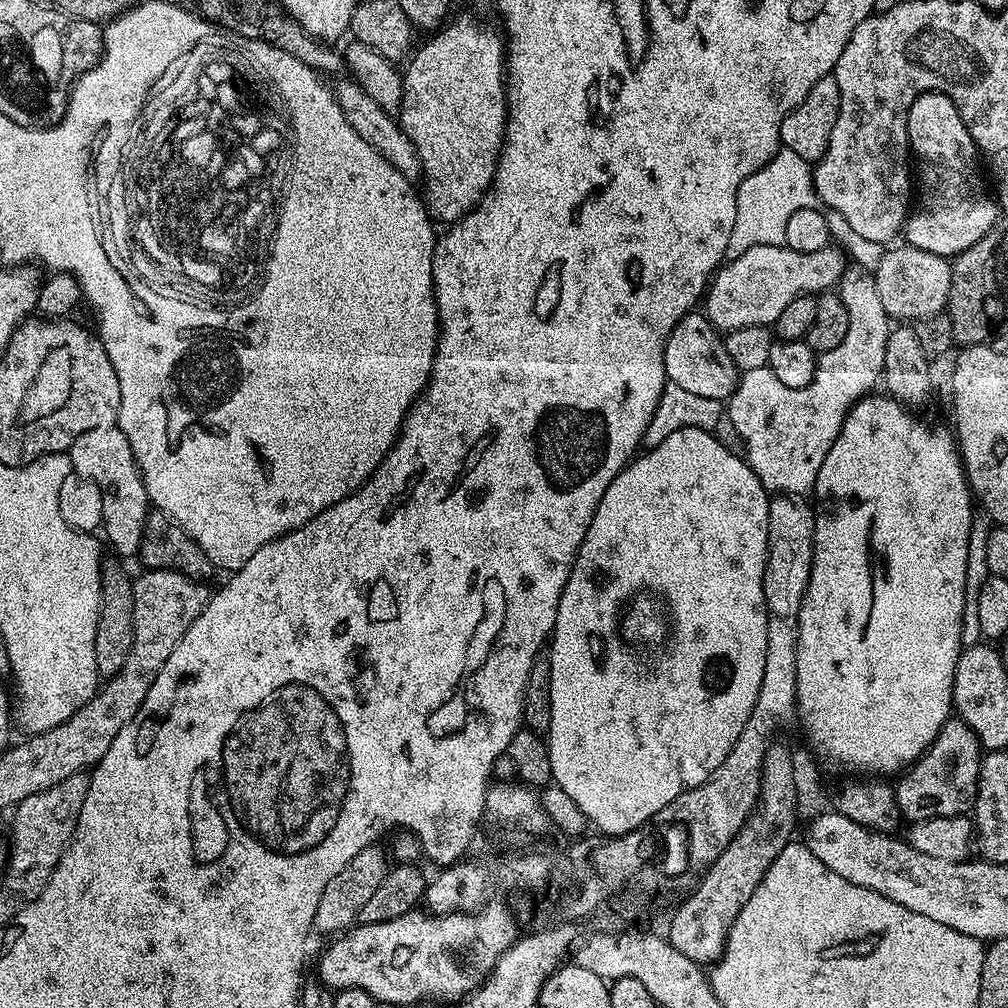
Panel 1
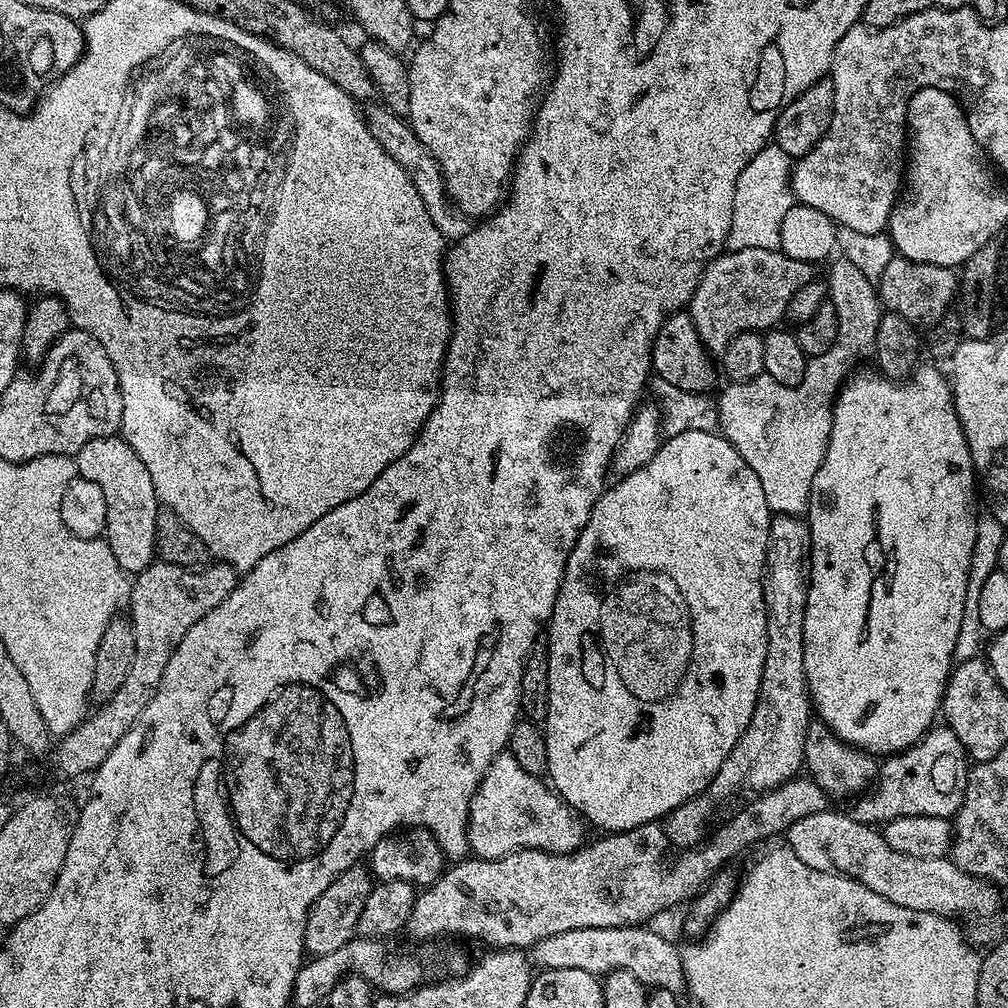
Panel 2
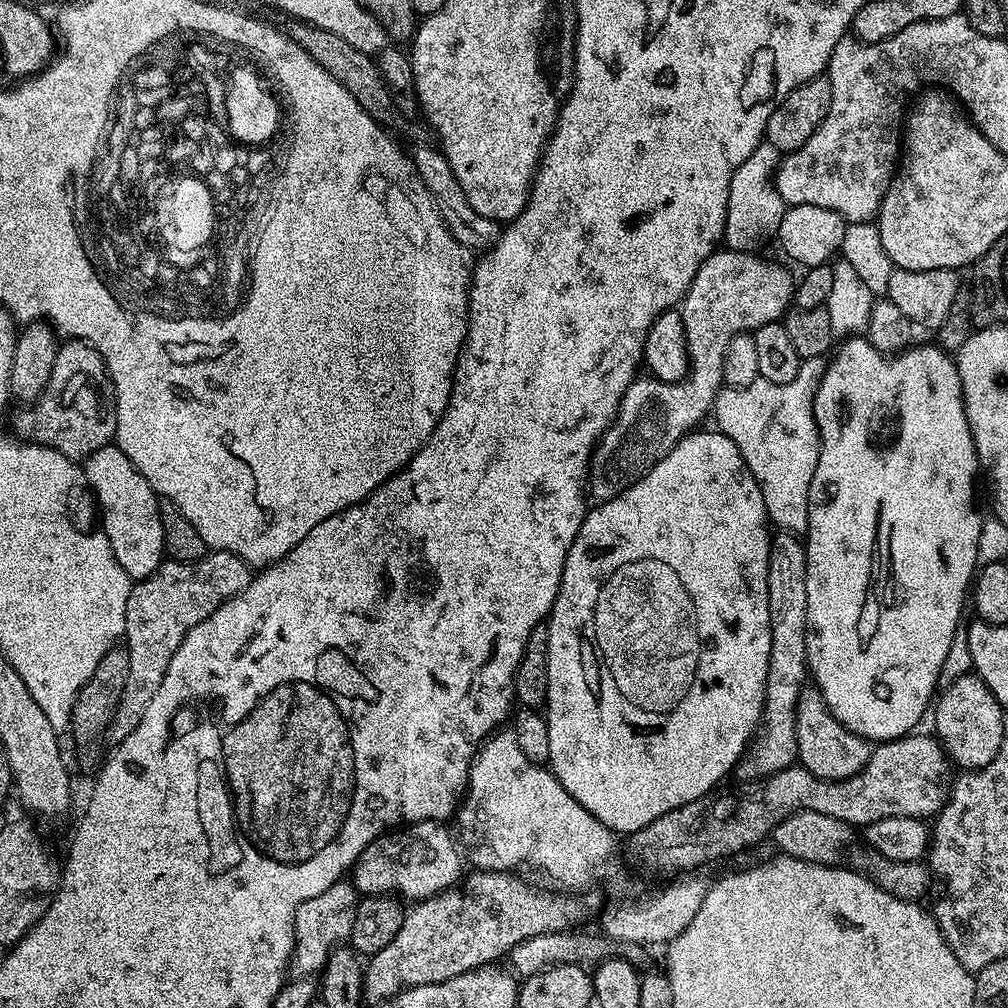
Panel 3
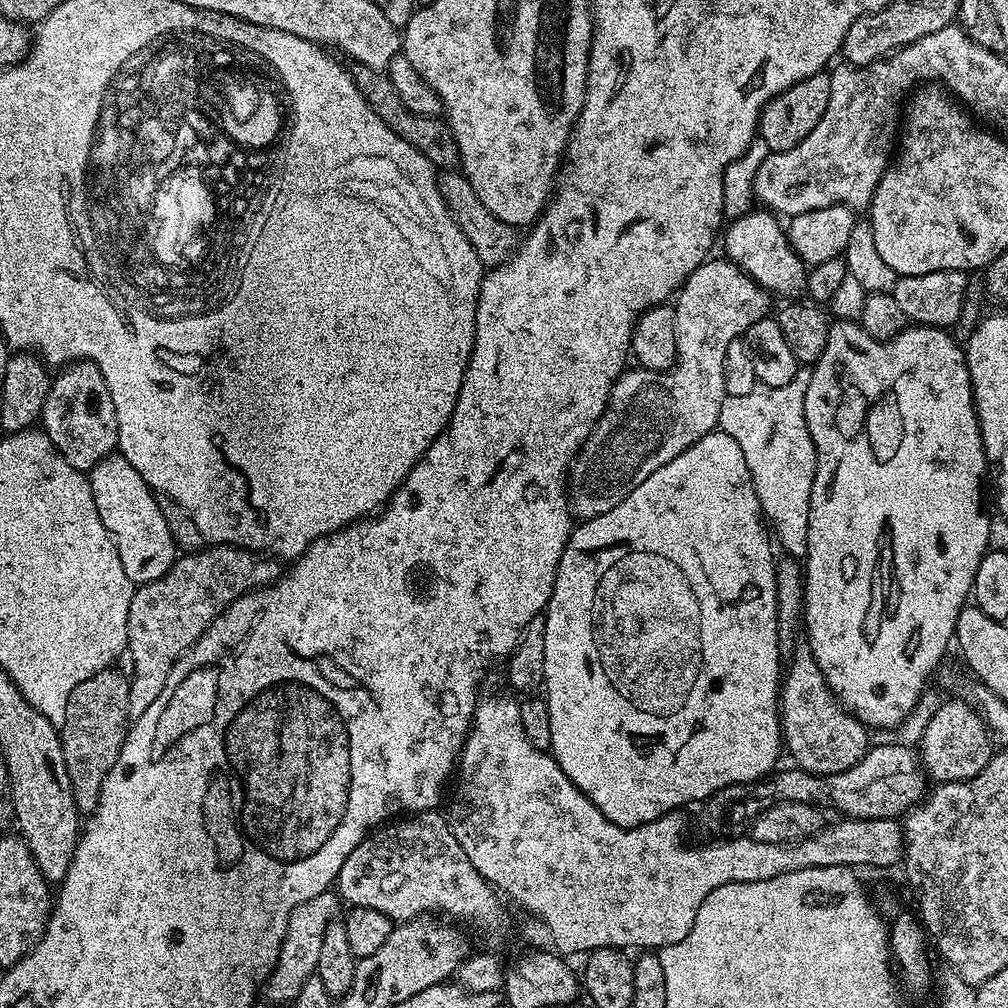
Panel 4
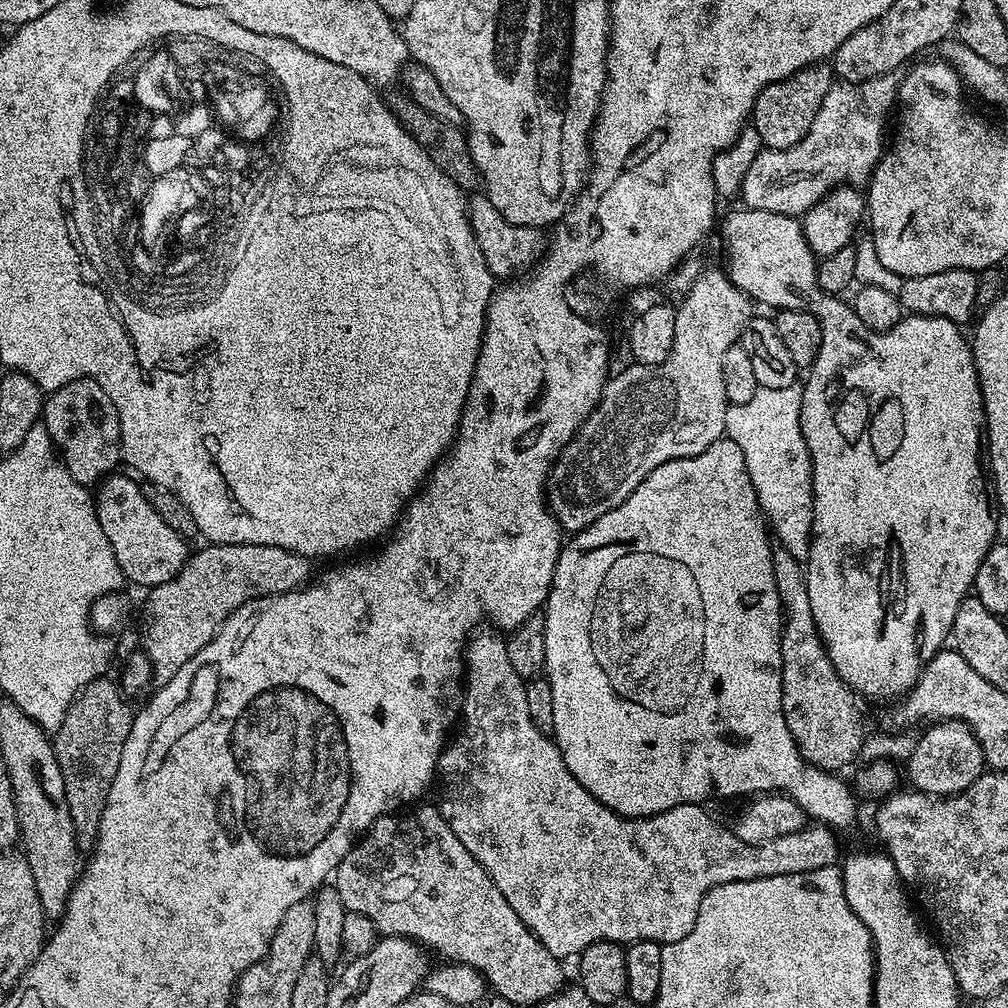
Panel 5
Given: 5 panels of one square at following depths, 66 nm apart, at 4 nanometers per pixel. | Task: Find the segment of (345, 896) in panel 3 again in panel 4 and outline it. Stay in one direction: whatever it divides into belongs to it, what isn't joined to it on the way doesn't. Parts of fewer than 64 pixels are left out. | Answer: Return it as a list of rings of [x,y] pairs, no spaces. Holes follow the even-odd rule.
[[[329,890],[318,894],[318,898],[310,898],[310,902],[302,902],[302,906],[292,911],[290,922],[286,922],[286,934],[282,938],[278,962],[262,985],[263,999],[265,996],[276,1004],[285,1003],[284,1005],[296,999],[302,990],[302,982],[316,974],[318,950],[322,950],[322,934],[326,934],[326,926],[330,926],[332,921],[341,915],[340,908],[342,912],[339,895]]]

